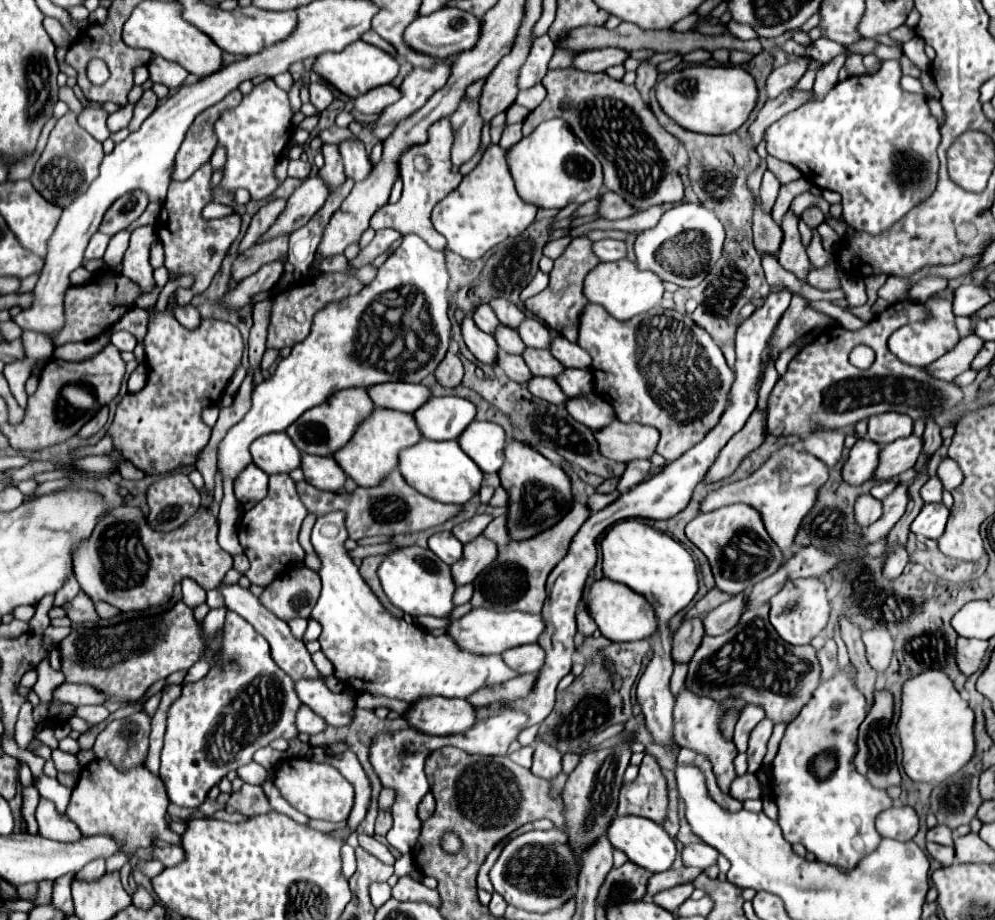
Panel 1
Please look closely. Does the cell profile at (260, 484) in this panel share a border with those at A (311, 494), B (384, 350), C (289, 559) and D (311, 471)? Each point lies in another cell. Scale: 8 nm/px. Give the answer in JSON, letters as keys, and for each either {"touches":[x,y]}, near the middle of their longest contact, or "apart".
{"A":"apart","B":{"touches":[242,471]},"C":{"touches":[263,497]},"D":"apart"}

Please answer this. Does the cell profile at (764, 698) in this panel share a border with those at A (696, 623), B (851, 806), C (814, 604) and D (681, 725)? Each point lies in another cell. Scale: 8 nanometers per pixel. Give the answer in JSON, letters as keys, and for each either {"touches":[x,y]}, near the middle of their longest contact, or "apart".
{"A":{"touches":[696,648]},"B":{"touches":[805,703]},"C":{"touches":[780,635]},"D":{"touches":[712,698]}}

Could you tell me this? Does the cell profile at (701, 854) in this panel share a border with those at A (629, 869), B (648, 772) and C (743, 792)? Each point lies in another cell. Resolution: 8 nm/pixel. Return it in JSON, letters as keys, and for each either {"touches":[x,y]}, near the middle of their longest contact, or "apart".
{"A":"apart","B":"apart","C":"apart"}

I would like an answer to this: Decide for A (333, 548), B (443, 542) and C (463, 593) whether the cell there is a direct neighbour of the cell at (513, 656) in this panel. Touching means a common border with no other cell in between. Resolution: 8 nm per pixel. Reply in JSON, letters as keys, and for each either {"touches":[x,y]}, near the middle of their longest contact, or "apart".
{"A":{"touches":[509,665]},"B":"apart","C":"apart"}

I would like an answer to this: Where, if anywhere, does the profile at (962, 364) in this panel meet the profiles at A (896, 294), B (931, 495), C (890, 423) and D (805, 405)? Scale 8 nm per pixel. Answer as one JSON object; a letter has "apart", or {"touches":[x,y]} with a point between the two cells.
{"A":"apart","B":"apart","C":"apart","D":{"touches":[936,376]}}

